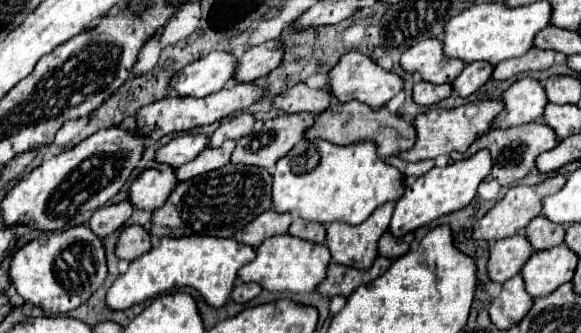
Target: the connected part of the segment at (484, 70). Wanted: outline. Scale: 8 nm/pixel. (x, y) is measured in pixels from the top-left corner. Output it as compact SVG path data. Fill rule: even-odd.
M474 61L468 63L464 67L464 71L460 73L460 77L456 77L456 81L452 83L454 91L462 97L468 97L470 93L474 93L478 87L482 87L490 77L492 77L492 65L486 65L486 61Z

